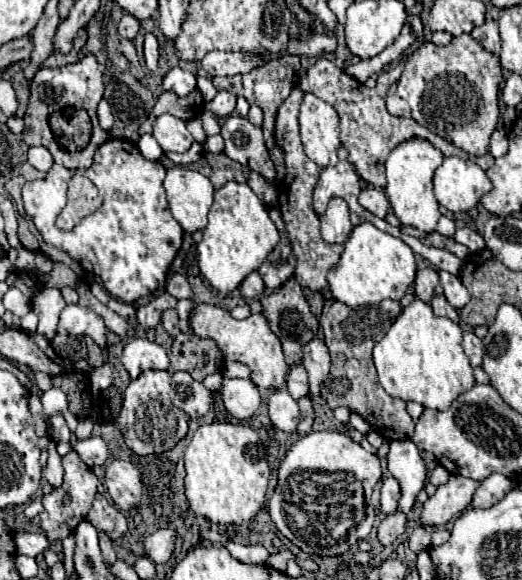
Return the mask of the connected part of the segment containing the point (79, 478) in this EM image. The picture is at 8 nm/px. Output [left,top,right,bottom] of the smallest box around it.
[31,451,97,541]

